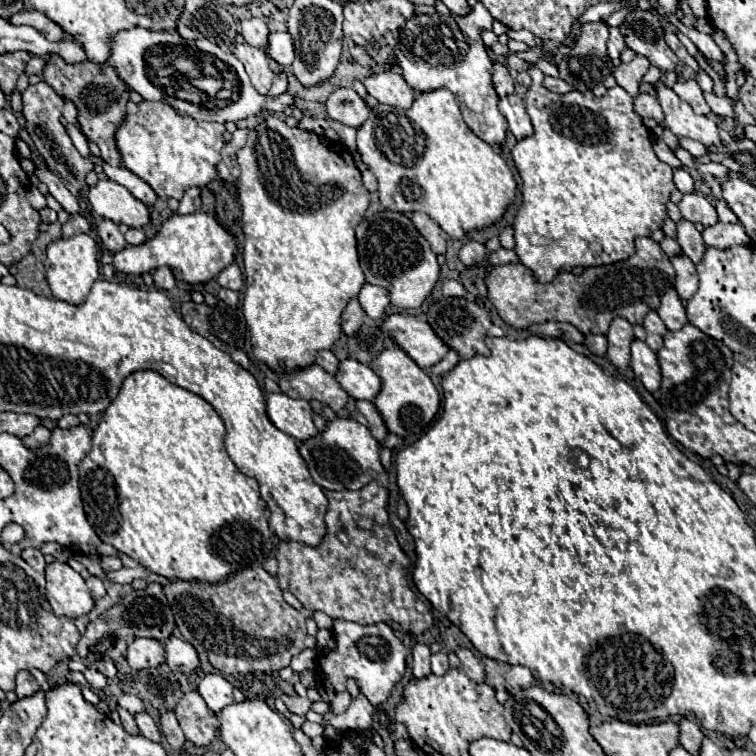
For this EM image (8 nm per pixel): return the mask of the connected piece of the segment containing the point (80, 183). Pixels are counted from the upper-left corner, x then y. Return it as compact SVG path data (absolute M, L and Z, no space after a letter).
M40 81L38 85L30 85L24 93L22 93L22 103L24 103L24 119L26 119L26 131L30 133L38 153L42 155L42 159L46 161L48 169L58 175L62 181L66 181L66 187L78 195L84 187L86 187L86 173L92 171L94 163L90 159L84 159L80 157L80 153L76 151L76 147L72 145L72 139L68 137L64 125L60 123L60 115L62 115L62 107L64 107L64 101L62 97L46 83L46 81Z

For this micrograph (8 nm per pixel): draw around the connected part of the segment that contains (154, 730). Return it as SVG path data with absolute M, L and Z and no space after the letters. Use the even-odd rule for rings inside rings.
M138 713L138 715L134 715L134 719L136 719L136 725L138 725L140 733L142 733L146 739L150 739L150 741L160 741L160 739L162 739L156 723L152 721L152 717L150 717L148 713Z

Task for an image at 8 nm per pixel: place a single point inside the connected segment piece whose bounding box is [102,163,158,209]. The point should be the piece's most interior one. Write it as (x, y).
(142, 191)

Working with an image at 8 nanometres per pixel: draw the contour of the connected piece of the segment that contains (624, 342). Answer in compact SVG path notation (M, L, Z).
M616 317L610 323L610 331L606 337L608 337L608 359L612 361L614 367L626 369L630 363L630 341L634 339L632 325L626 319Z

